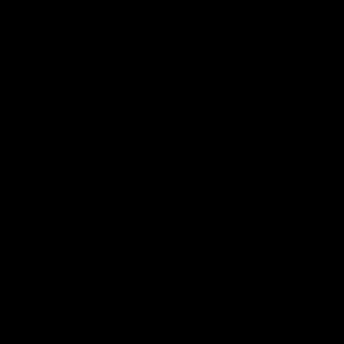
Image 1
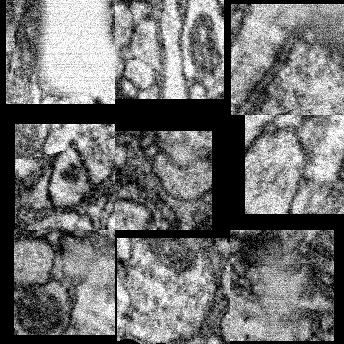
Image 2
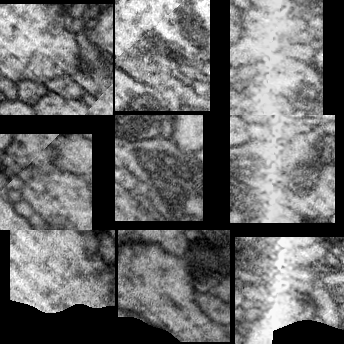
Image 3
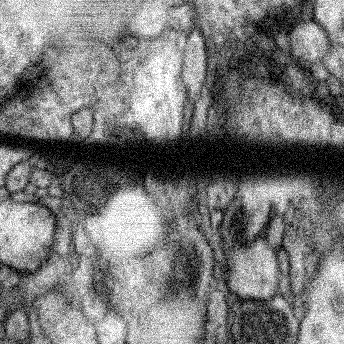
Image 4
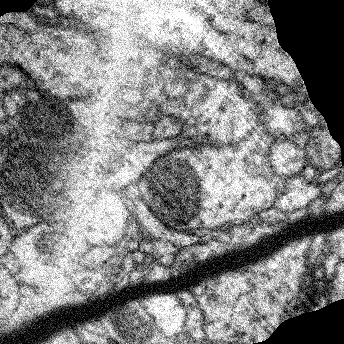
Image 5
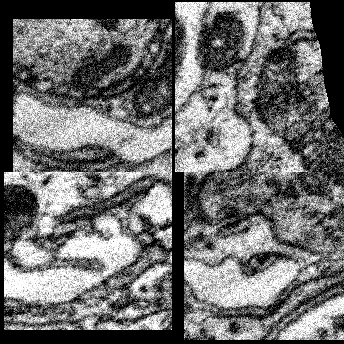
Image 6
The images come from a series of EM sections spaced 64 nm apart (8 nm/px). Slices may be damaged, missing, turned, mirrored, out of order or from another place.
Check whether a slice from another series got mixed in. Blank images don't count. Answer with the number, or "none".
6

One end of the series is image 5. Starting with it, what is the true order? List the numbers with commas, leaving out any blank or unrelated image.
5, 4, 3, 2

